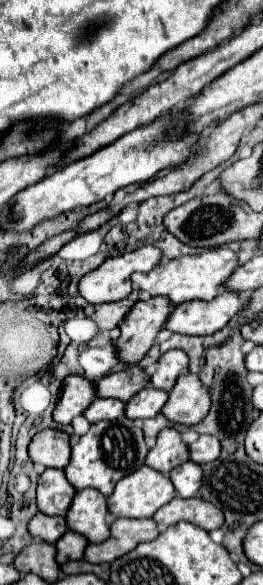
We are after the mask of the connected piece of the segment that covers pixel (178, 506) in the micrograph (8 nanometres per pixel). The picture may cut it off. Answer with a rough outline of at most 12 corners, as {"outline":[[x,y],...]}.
{"outline":[[174,497],[152,519],[160,531],[188,521],[206,531],[224,523],[220,509],[200,497]]}

